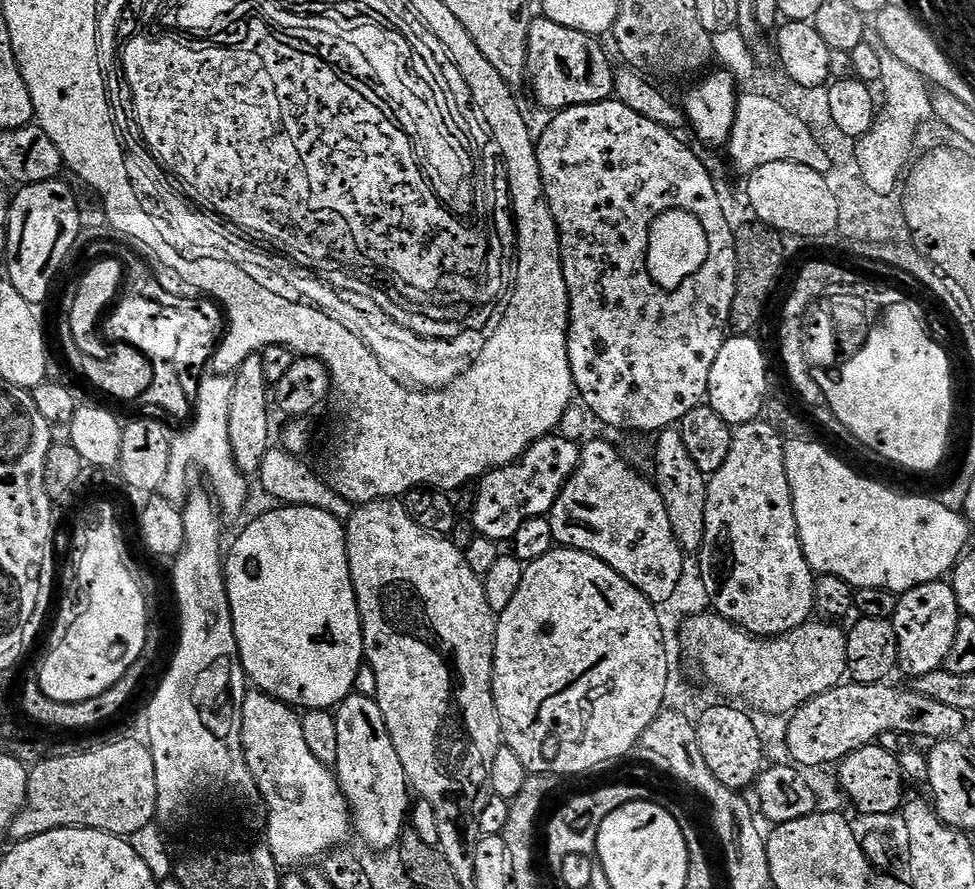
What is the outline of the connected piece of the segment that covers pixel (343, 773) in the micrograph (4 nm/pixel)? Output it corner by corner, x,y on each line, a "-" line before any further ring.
353,694
339,706
334,719
338,734
338,754
334,765
334,775
337,782
340,783
340,793
348,802
354,832
357,832
365,840
364,844
369,849
395,849
401,841
401,832
406,825
404,815
408,812
410,785
408,775
405,774
402,762
398,758
398,750
394,750
390,730
386,730
386,718
382,718
382,710
371,695

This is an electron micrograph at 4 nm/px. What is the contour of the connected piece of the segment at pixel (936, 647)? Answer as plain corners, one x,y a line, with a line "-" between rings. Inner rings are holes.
940,580
917,584
905,592
908,593
901,598
900,605
896,608
896,620
894,619
894,644
898,649
898,664
900,660
906,675
924,678
939,669
946,656
946,650
938,641
959,619
957,596
951,583

